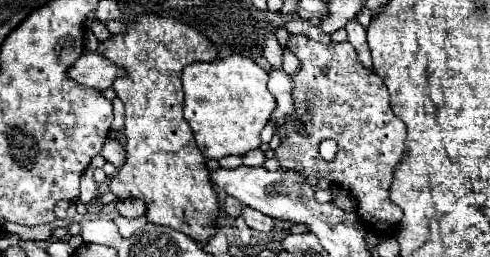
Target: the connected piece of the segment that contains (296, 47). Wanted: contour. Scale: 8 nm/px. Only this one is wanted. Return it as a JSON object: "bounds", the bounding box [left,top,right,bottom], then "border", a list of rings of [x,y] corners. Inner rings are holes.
{"bounds":[276,35,406,235],"border":[[[292,35],[288,49],[300,59],[300,71],[292,75],[296,113],[286,117],[284,127],[288,129],[288,139],[276,149],[276,159],[280,161],[282,169],[298,169],[298,173],[302,173],[306,179],[324,177],[352,191],[352,197],[358,203],[358,213],[364,219],[364,225],[372,231],[380,231],[380,235],[394,233],[400,223],[402,209],[390,201],[390,185],[394,181],[394,171],[404,157],[406,125],[392,113],[390,95],[384,81],[374,71],[366,71],[360,65],[358,55],[350,43],[322,45],[308,37]],[[322,139],[334,139],[338,143],[338,153],[334,161],[324,161],[320,157],[318,145]]]}

